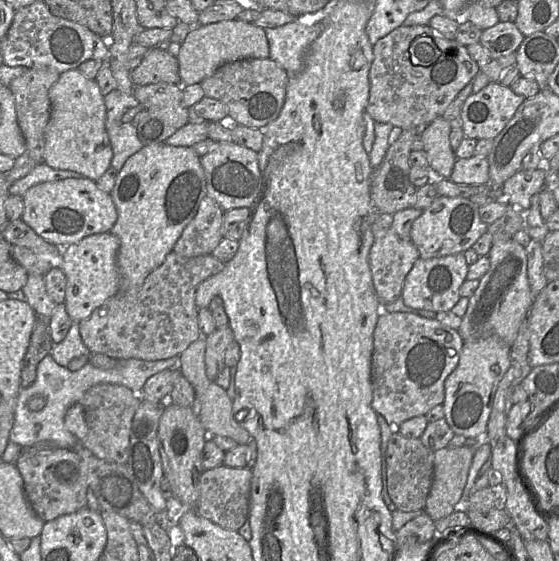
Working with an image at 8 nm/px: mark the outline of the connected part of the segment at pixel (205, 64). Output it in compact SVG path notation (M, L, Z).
M237 18L197 25L187 34L177 56L180 85L201 83L225 63L252 58L269 58L269 44L263 28Z

